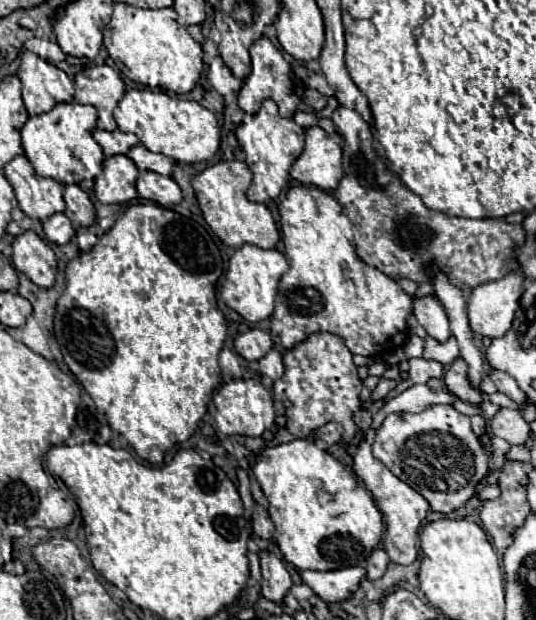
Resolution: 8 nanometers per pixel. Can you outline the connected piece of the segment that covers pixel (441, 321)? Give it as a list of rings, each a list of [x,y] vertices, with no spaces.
[[[434,295],[414,299],[414,315],[432,339],[444,343],[452,335],[450,325],[448,325],[446,309],[442,307],[442,303]]]

